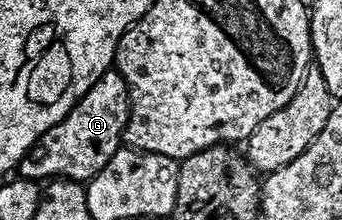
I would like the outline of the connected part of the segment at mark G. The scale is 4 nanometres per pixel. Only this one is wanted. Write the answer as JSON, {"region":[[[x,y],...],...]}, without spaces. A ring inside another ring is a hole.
{"region":[[[108,71],[36,143],[36,151],[22,158],[17,176],[65,179],[85,183],[94,178],[123,144],[122,132],[130,118],[130,92],[117,71]],[[38,149],[38,153],[37,153]]]}

